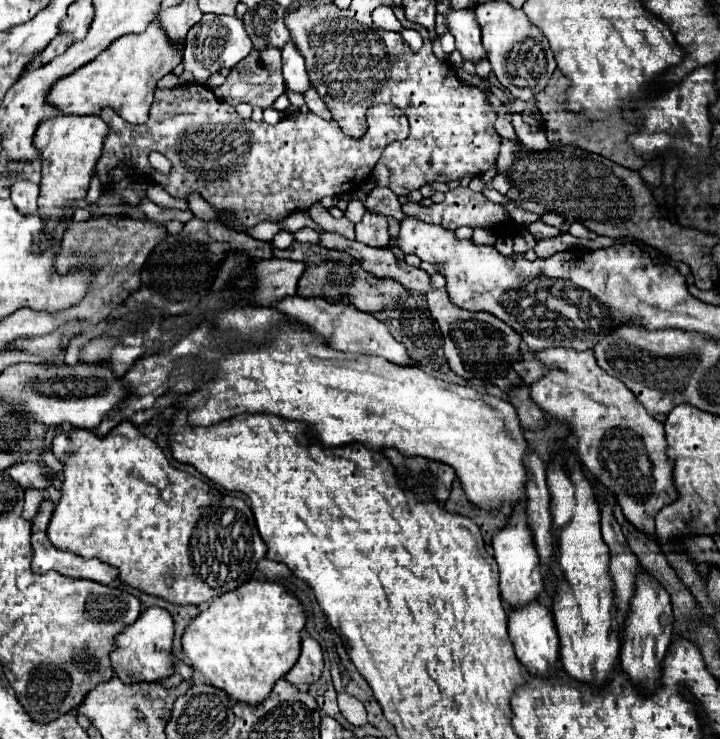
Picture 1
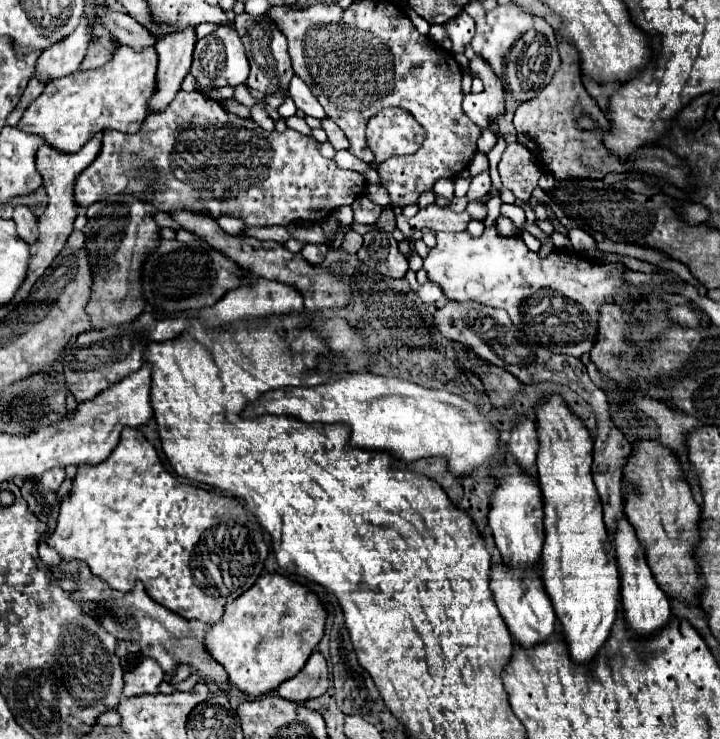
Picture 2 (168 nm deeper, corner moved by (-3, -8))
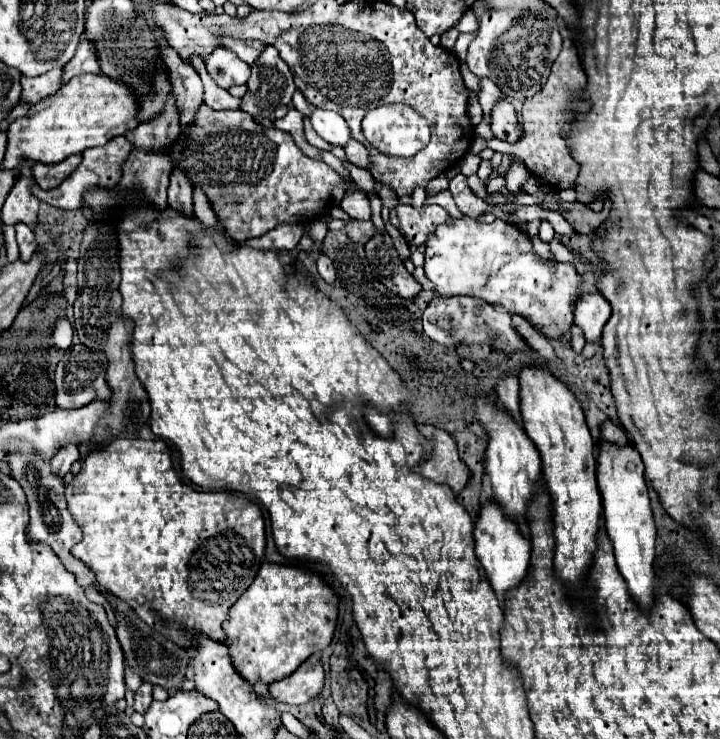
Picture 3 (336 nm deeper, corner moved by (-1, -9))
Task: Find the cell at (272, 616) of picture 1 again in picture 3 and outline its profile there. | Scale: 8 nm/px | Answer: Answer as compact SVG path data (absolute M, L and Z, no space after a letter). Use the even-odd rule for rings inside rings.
M269 561L263 563L253 585L229 611L231 619L223 623L235 669L251 685L257 679L267 685L285 679L315 651L329 647L337 625L337 613L339 597L317 571Z

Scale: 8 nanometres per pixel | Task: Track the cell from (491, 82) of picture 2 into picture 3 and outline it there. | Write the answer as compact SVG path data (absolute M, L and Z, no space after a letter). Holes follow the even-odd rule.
M501 99L491 113L491 129L495 133L497 139L507 141L507 143L515 143L521 139L523 131L519 129L519 121L517 121L517 113L513 109L511 103L507 103L505 99Z

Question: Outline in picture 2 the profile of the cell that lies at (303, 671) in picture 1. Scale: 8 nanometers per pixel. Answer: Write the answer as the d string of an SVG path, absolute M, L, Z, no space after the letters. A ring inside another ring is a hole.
M315 650L309 656L309 660L303 666L303 670L297 676L289 678L287 682L283 682L277 688L277 694L287 698L287 700L293 700L293 702L305 702L309 698L323 696L327 692L327 686L329 686L327 662L321 656L321 652Z

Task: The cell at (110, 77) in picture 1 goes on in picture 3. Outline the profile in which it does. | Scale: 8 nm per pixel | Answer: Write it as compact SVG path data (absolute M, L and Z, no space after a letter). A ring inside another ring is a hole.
M99 75L73 77L73 81L63 85L53 97L29 107L25 117L15 119L9 125L3 169L13 171L23 159L37 163L59 163L69 155L105 145L113 137L125 135L125 131L135 129L137 125L137 103L123 85Z

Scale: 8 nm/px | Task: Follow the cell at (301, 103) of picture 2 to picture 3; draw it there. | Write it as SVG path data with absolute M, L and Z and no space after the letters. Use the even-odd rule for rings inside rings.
M313 109L311 115L313 129L321 139L331 143L333 147L345 147L351 141L351 129L349 125L333 111L323 111L323 109Z

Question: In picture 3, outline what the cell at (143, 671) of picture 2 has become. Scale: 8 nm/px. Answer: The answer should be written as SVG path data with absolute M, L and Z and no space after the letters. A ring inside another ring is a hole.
M143 683L141 687L139 687L139 691L135 693L135 705L133 705L133 709L137 711L137 713L145 713L147 709L149 709L149 705L151 705L151 701L153 701L153 697L151 697L151 685L149 683Z

